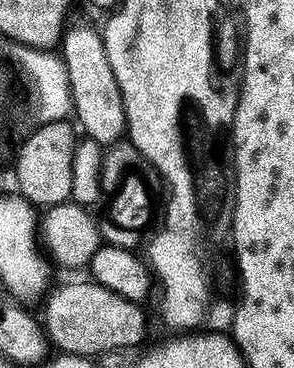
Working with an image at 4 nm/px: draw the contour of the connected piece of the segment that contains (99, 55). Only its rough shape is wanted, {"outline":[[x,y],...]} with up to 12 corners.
{"outline":[[63,31],[77,127],[100,146],[127,135],[101,31]]}

